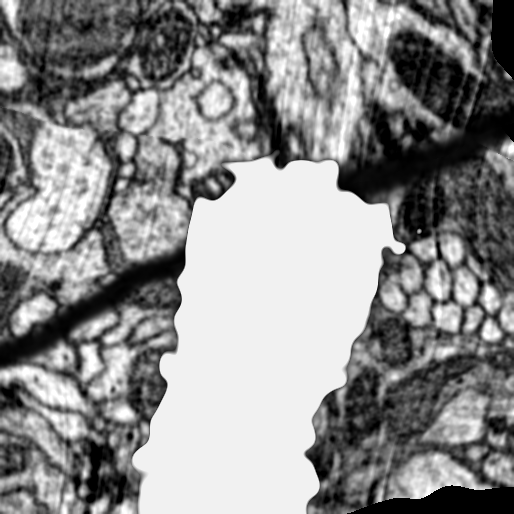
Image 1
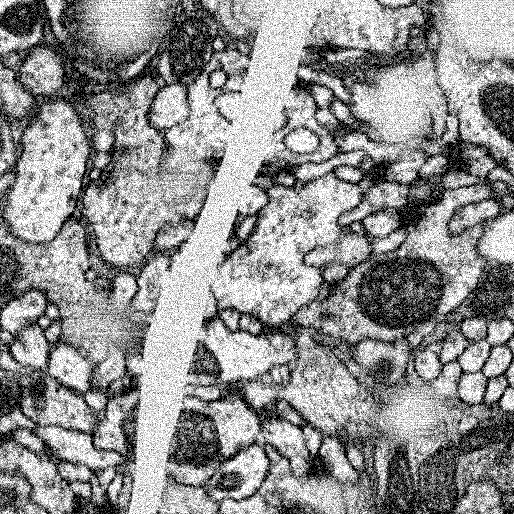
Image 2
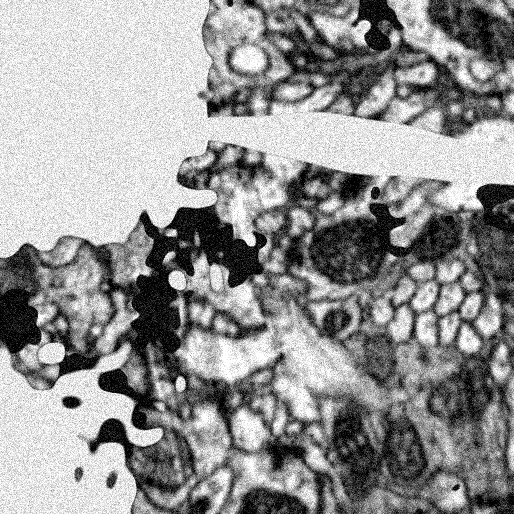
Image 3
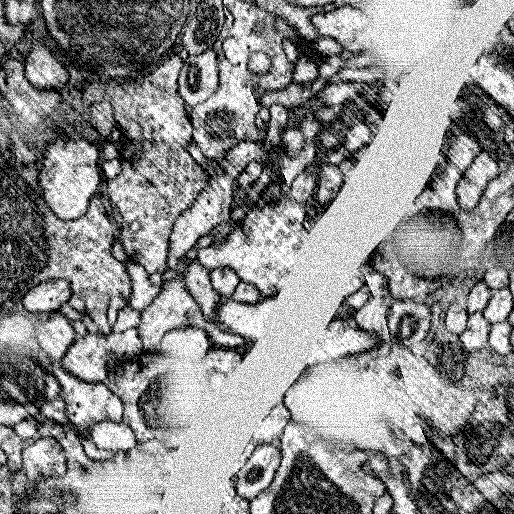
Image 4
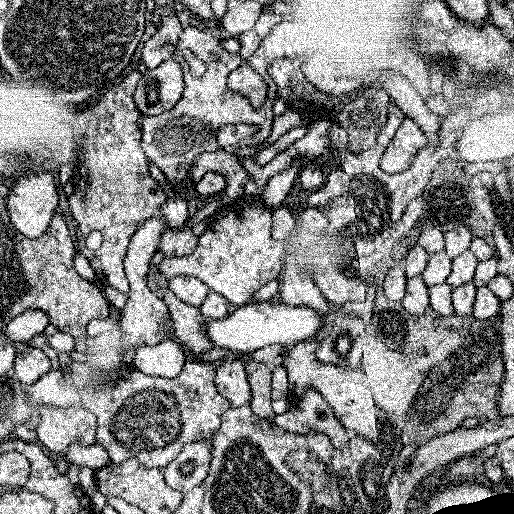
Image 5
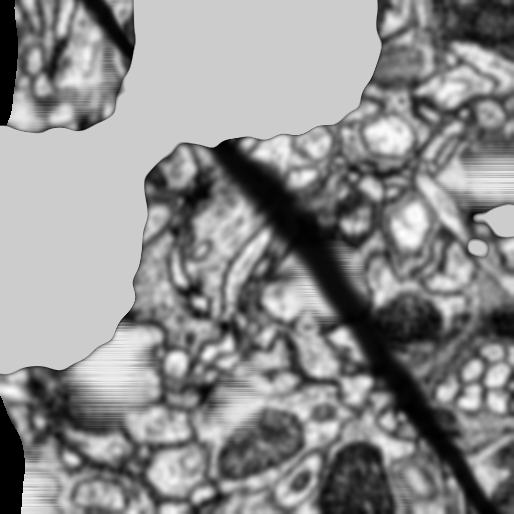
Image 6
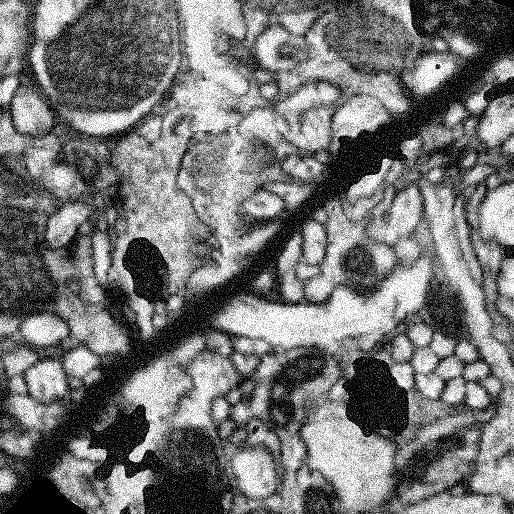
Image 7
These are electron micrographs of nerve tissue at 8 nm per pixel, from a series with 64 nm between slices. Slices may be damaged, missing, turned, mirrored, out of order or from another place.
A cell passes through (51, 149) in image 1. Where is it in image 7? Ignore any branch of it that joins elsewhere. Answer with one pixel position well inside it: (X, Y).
(62, 227)

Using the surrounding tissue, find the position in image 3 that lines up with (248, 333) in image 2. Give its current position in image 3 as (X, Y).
(223, 334)

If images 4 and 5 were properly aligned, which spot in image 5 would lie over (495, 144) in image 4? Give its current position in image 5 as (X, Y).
(423, 107)

